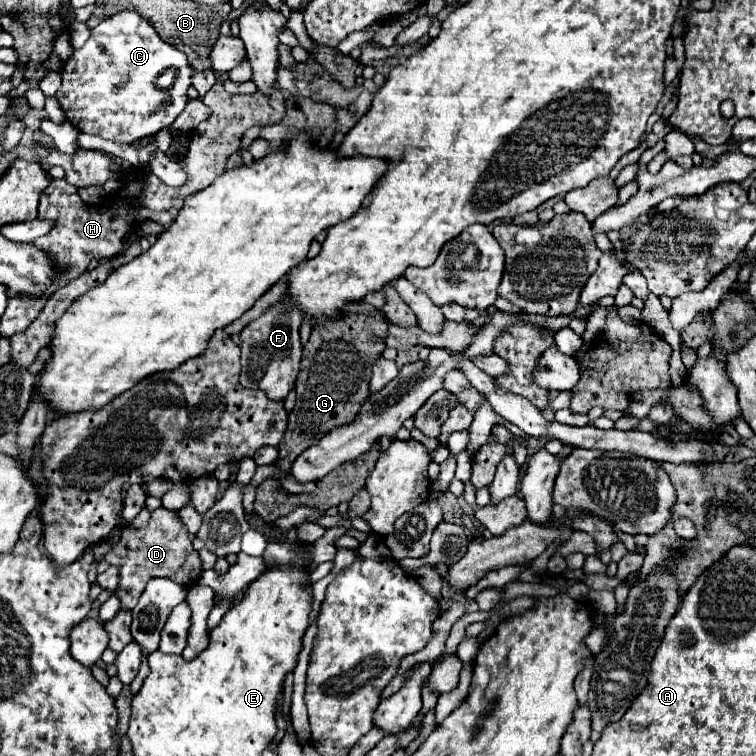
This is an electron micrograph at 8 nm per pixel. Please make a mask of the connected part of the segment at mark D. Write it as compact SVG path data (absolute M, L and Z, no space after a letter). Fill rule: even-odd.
M157 508L147 526L139 530L125 530L121 540L109 550L105 556L109 564L119 564L121 574L119 574L119 588L117 596L121 598L121 608L133 608L137 604L137 598L141 596L147 580L161 576L167 578L175 574L175 582L179 584L193 584L195 578L201 574L201 560L197 550L193 548L191 540L187 538L187 528L179 520L177 512L167 510L167 508Z

